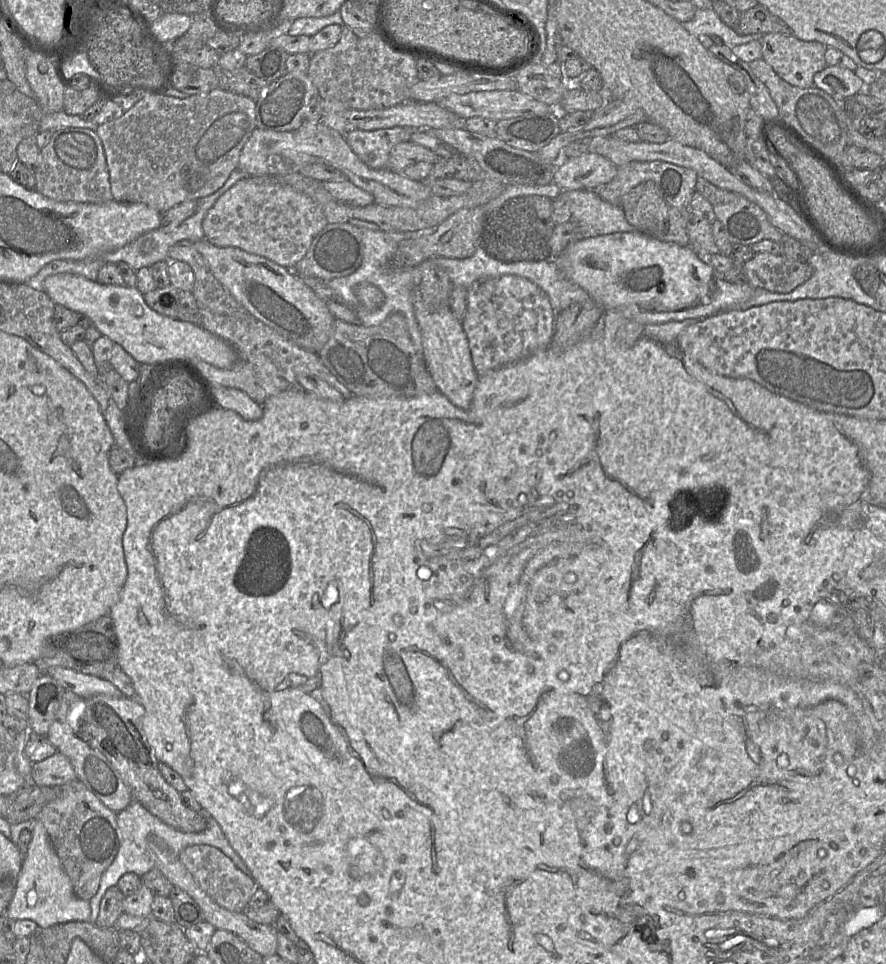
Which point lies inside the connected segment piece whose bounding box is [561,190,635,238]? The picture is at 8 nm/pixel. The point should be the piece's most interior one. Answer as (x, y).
(597, 217)

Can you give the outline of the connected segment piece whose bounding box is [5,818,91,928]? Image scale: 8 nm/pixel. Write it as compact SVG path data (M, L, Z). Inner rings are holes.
M34 819L31 833L32 839L23 859L20 874L16 878L15 895L5 912L6 917L15 921L29 919L41 928L70 921L89 922L90 902L80 899L75 894L71 880L40 819Z

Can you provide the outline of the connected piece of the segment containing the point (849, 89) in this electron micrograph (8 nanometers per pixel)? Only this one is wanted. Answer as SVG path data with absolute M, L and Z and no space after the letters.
M826 66L813 77L814 86L825 91L836 101L857 94L864 82L854 71L843 66Z

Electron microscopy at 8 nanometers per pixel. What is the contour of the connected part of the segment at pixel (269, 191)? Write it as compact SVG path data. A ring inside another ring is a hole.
M247 176L222 194L207 211L202 227L205 239L217 247L236 247L292 269L307 253L314 237L328 224L322 207L311 197L282 185L271 176Z

